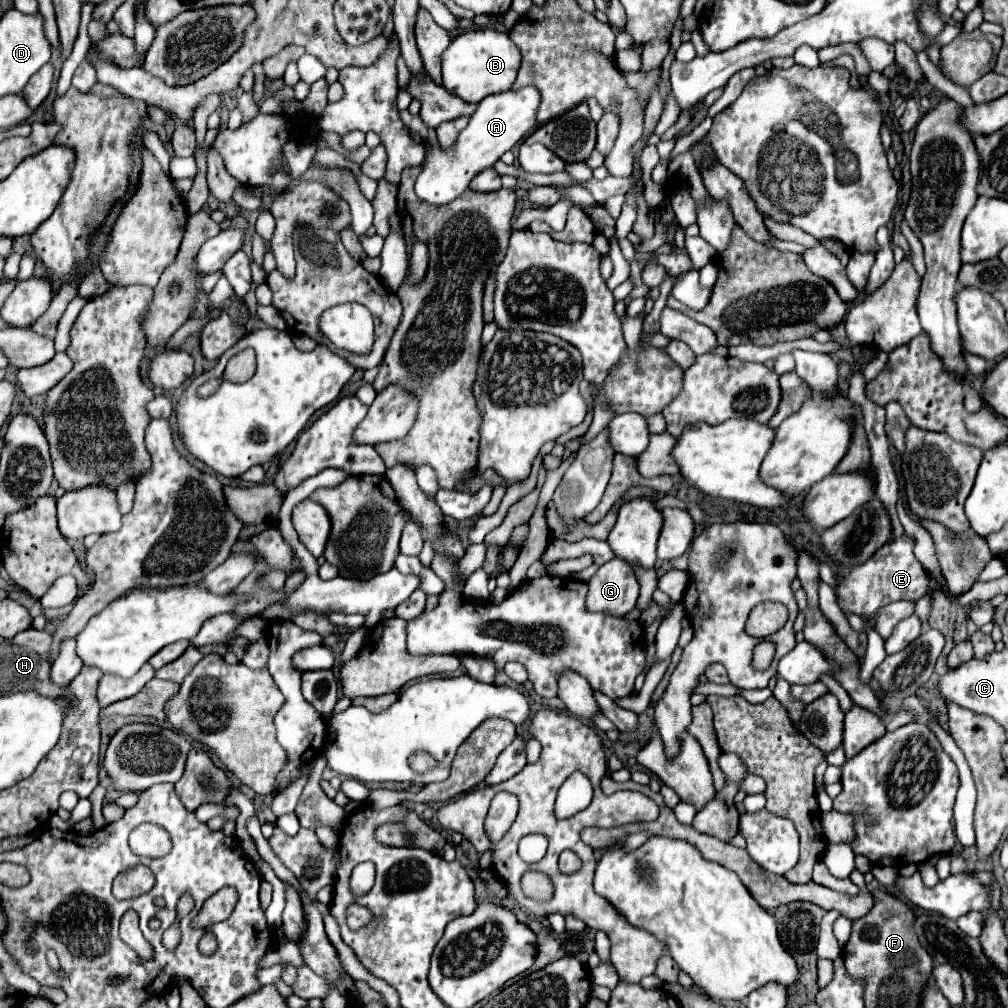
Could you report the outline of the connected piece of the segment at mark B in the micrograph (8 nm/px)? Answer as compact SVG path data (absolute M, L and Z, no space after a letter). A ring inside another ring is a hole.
M478 28L458 34L442 54L444 88L466 102L480 102L482 98L512 88L520 64L520 52L506 32L492 28Z

